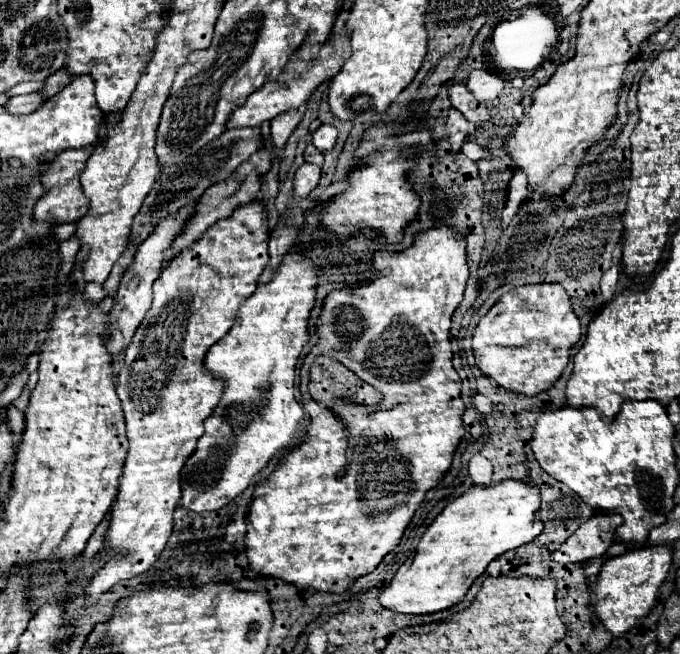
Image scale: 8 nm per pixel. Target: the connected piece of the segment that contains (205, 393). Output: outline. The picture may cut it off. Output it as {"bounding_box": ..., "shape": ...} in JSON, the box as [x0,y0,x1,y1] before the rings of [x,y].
{"bounding_box":[84,203,270,609],"shape":[[[260,203],[242,205],[228,219],[220,219],[208,227],[204,237],[200,237],[190,249],[176,255],[152,285],[152,307],[136,329],[136,335],[126,349],[126,359],[118,373],[116,391],[126,417],[130,449],[122,467],[118,495],[110,509],[108,531],[104,535],[106,553],[110,557],[86,585],[86,591],[90,593],[84,593],[84,609],[96,603],[100,595],[118,581],[144,573],[160,557],[172,533],[172,511],[180,501],[180,469],[190,457],[192,449],[196,449],[196,441],[204,433],[202,423],[218,405],[224,387],[202,369],[202,361],[206,351],[234,325],[236,313],[244,299],[256,291],[256,281],[268,263],[268,237],[270,235],[264,207]]]}

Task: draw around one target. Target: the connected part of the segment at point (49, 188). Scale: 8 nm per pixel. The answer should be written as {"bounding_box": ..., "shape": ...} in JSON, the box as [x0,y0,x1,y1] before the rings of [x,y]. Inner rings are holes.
{"bounding_box":[34,149,92,223],"shape":[[[72,149],[72,151],[64,151],[60,153],[52,163],[48,163],[42,179],[42,187],[44,187],[44,195],[34,203],[34,221],[58,221],[60,223],[72,223],[74,219],[80,219],[86,211],[86,197],[82,195],[80,189],[80,171],[84,169],[86,159],[90,157],[92,149]]]}

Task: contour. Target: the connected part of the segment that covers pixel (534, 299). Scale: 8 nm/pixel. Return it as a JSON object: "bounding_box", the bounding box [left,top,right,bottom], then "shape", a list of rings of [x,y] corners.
{"bounding_box":[472,283,582,395],"shape":[[[532,283],[516,287],[508,293],[504,293],[492,309],[478,321],[474,335],[472,335],[472,349],[476,357],[476,367],[482,369],[484,375],[492,377],[500,387],[514,391],[514,393],[526,393],[536,395],[540,391],[546,391],[552,387],[552,383],[562,375],[570,347],[580,339],[582,327],[580,321],[572,309],[570,297],[564,291],[560,283]]]}

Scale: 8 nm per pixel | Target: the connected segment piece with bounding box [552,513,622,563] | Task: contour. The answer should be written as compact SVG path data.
M596 513L582 523L554 553L556 563L582 563L600 557L614 543L614 531L622 523L618 513Z

